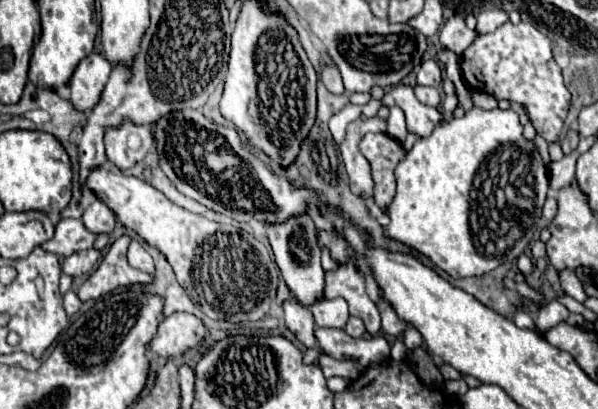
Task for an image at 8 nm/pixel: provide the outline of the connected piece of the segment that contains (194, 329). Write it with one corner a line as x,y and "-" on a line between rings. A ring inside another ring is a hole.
174,312
160,322
158,332
148,348
162,358
178,358
196,348
204,336
206,328
200,318
186,312

